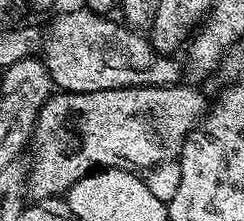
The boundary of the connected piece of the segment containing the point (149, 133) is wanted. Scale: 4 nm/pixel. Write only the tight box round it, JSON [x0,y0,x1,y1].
[30,86,206,202]

